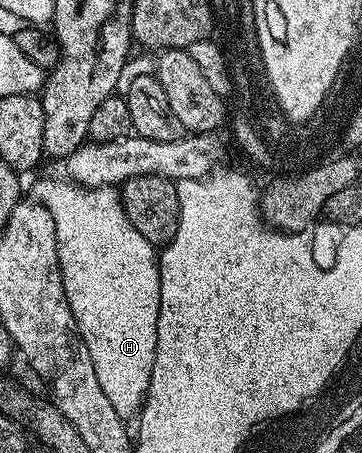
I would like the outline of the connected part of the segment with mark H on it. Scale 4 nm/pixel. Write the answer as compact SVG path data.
M60 180L61 182L41 182L37 186L36 201L45 203L45 207L51 212L55 220L55 236L57 237L57 251L61 261L61 275L63 276L63 288L67 296L67 304L71 304L71 312L77 321L77 331L87 344L87 352L91 352L91 364L95 368L95 376L103 388L107 400L111 400L111 408L119 412L123 419L132 419L131 416L140 415L141 407L145 404L145 396L149 393L149 381L151 380L151 368L155 364L155 348L157 347L157 321L159 320L159 304L161 303L161 267L159 254L154 243L148 242L135 228L121 203L120 193L113 186L86 186L72 180Z

